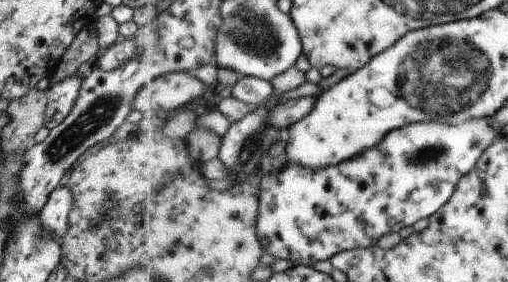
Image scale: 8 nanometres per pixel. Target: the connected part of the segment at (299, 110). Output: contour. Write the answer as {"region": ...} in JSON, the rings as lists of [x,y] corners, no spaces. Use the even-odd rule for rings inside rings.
{"region":[[[306,96],[300,99],[280,102],[269,111],[267,123],[276,129],[287,131],[313,110],[316,100],[317,97]]]}

